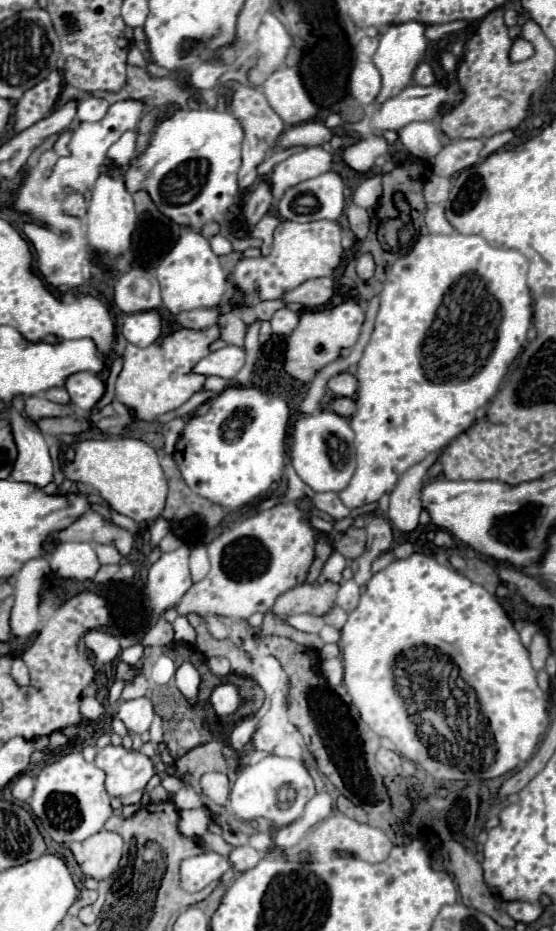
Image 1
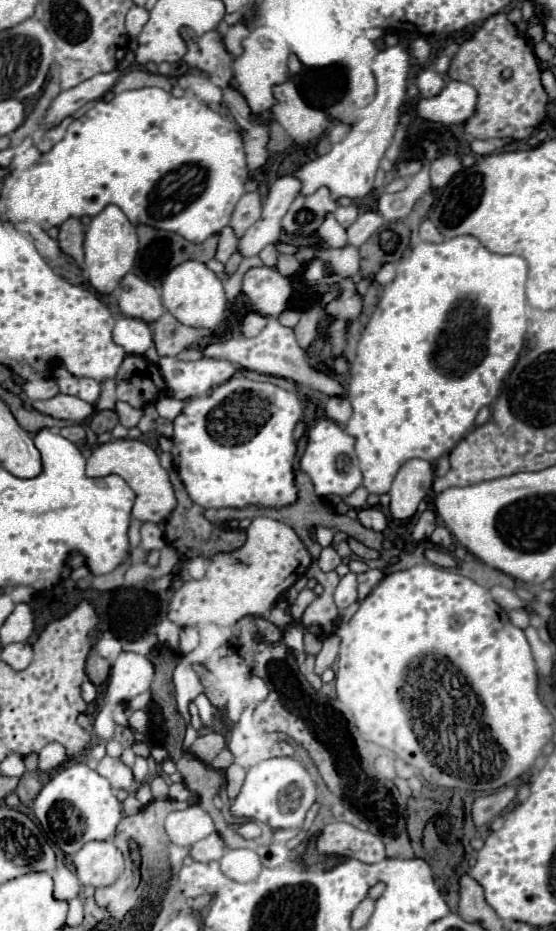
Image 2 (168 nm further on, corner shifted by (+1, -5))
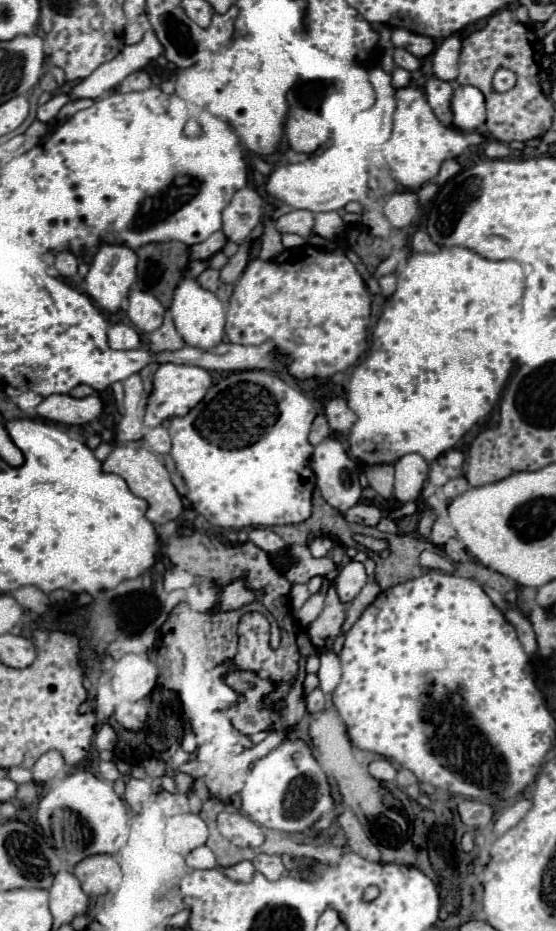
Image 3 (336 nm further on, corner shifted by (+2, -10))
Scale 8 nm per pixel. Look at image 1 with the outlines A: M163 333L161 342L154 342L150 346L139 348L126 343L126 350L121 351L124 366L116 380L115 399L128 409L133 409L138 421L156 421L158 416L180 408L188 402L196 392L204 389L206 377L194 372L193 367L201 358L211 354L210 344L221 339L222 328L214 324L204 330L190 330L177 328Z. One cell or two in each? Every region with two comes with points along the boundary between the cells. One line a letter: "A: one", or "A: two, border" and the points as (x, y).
A: one

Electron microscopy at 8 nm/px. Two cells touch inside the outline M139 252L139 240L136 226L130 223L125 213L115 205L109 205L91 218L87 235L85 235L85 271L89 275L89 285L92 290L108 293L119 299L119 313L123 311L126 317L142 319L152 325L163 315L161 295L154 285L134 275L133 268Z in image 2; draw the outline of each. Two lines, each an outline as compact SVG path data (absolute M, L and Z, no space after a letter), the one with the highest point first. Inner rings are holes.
M109 205L91 218L87 235L85 235L85 271L89 275L89 285L92 290L100 293L115 293L120 280L133 271L139 252L139 240L136 226L130 223L125 213L115 205Z
M129 272L124 279L120 280L114 297L119 299L119 313L123 311L126 317L142 319L152 325L163 315L163 303L161 295L154 285Z

